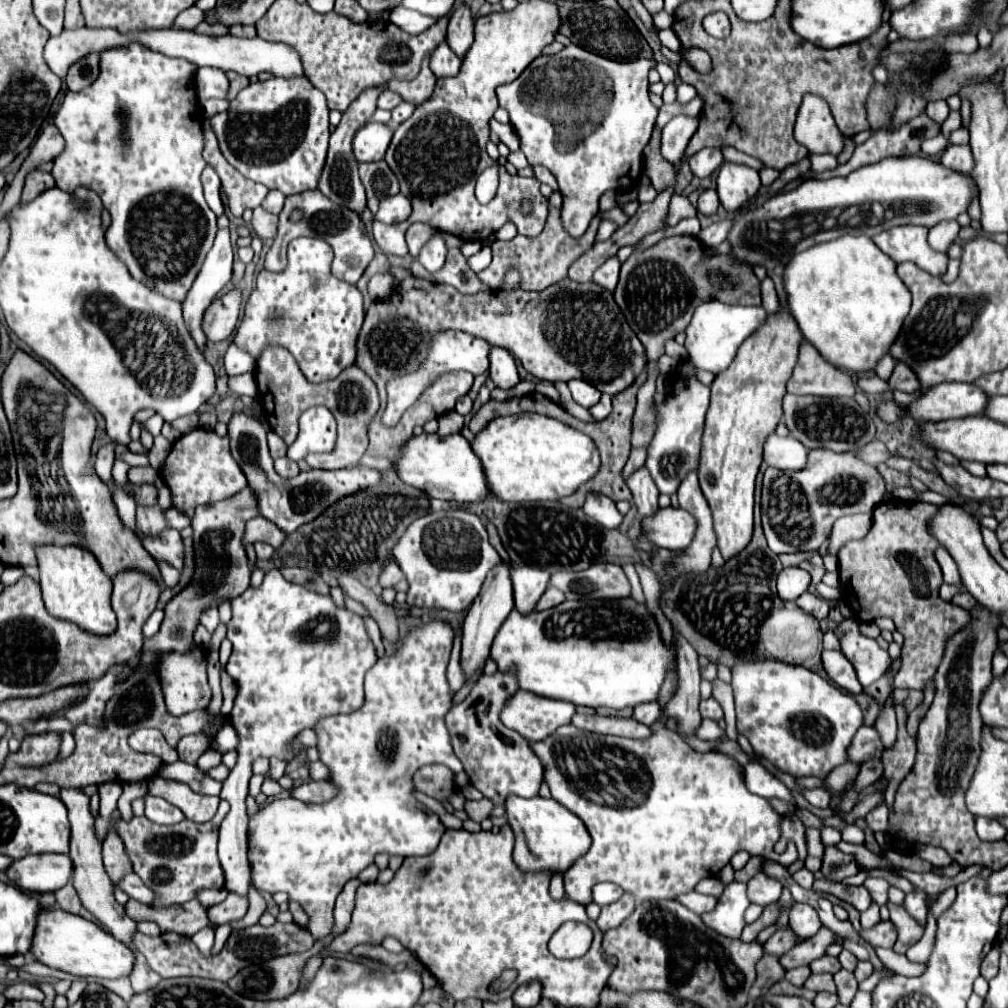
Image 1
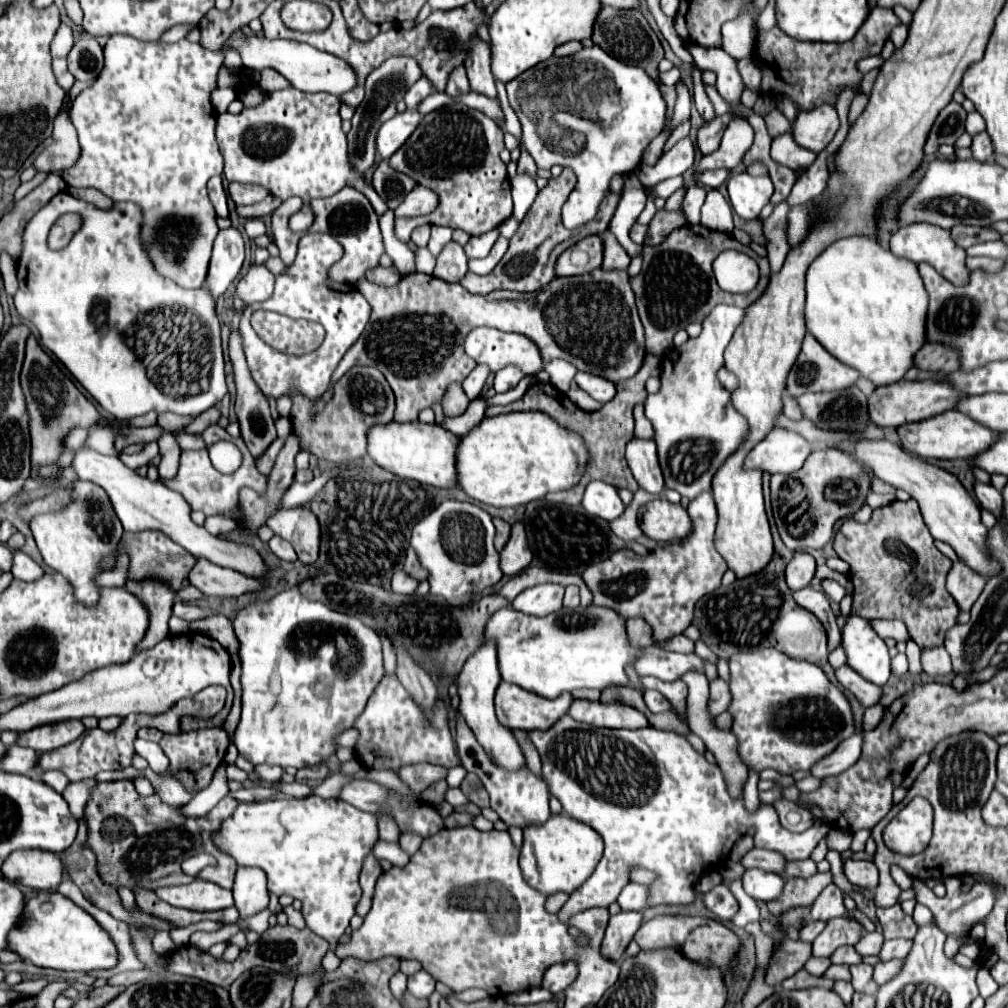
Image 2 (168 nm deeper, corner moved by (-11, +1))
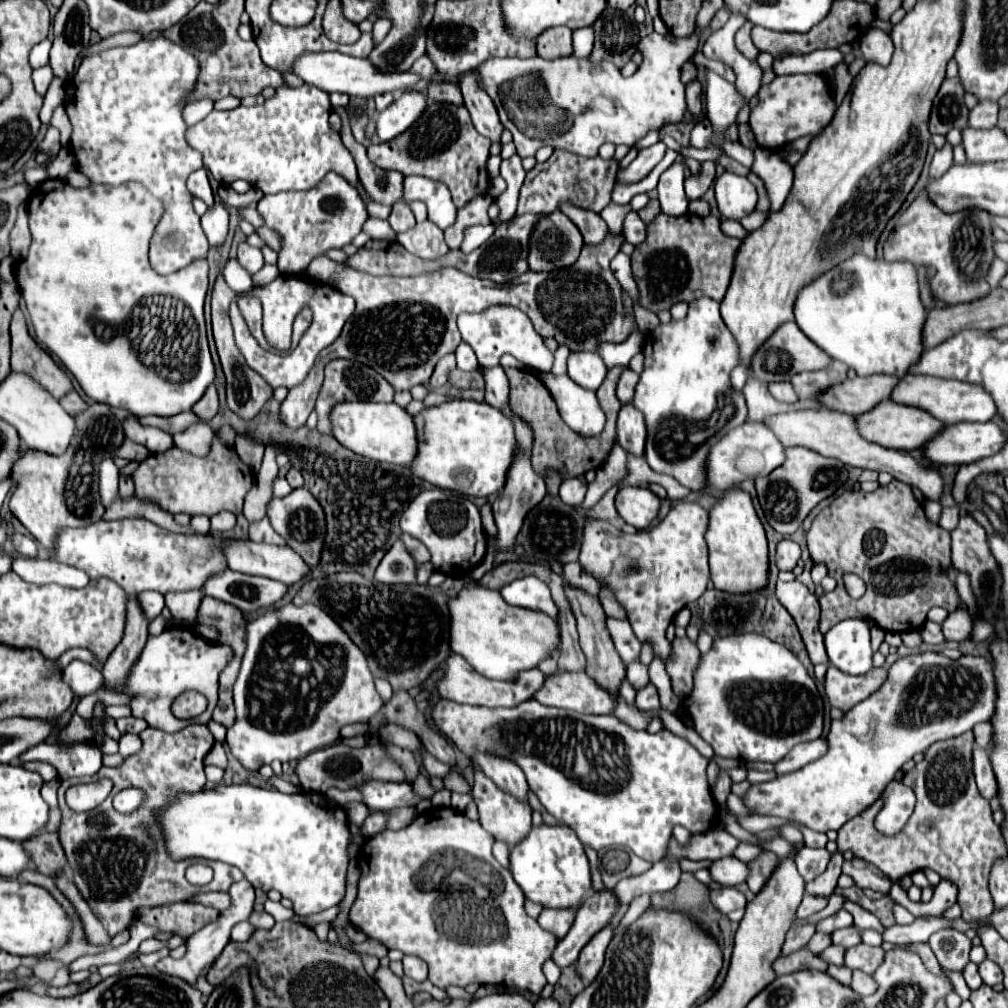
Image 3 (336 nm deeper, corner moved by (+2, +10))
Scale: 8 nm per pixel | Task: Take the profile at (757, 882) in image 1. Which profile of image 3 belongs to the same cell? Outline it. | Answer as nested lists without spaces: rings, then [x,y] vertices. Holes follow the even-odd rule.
[[[725,856],[725,858],[715,860],[709,866],[709,872],[711,872],[713,882],[717,882],[721,886],[739,886],[749,876],[747,864],[741,860],[735,860],[733,856]]]

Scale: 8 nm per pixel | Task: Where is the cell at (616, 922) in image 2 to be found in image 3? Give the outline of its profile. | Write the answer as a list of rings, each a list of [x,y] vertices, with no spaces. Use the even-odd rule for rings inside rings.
[[[607,926],[601,932],[597,932],[589,940],[589,944],[581,950],[579,960],[577,960],[577,976],[583,980],[583,984],[591,984],[597,978],[603,966],[603,956],[611,942],[611,936],[613,936],[613,930],[611,926]]]

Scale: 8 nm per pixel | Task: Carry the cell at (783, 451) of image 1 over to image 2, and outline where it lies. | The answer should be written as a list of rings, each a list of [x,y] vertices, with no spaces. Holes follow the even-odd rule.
[[[776,427],[768,437],[754,445],[748,453],[744,465],[762,469],[768,473],[794,473],[804,465],[808,455],[812,453],[812,445],[798,433],[790,429]]]

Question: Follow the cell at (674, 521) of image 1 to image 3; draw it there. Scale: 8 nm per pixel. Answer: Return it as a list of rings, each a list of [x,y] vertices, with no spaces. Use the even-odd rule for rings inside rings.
[[[623,486],[615,498],[615,508],[619,516],[637,530],[645,530],[653,522],[659,506],[661,500],[649,488],[641,486]]]

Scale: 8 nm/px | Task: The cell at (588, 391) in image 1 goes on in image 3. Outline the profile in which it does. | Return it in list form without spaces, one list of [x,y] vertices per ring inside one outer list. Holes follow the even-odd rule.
[[[573,352],[567,366],[569,378],[587,390],[597,390],[607,374],[607,368],[597,352]]]

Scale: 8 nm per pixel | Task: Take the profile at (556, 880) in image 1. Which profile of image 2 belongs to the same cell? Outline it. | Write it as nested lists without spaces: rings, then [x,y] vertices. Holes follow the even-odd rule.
[[[554,893],[554,895],[550,895],[548,901],[546,901],[546,909],[550,913],[558,913],[562,909],[562,905],[568,901],[568,897],[570,897],[568,893]]]

